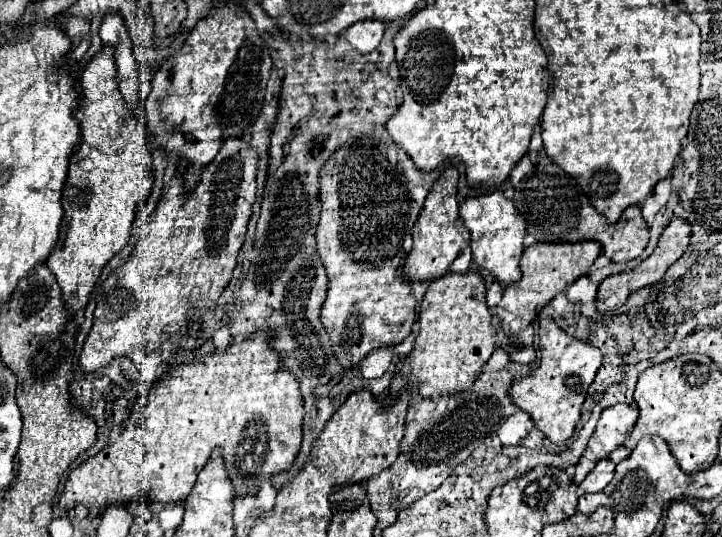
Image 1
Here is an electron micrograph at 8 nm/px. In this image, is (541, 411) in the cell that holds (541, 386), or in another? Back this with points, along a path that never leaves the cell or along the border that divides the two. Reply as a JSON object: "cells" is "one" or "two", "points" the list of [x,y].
{"cells":"one","points":[[552,397]]}

